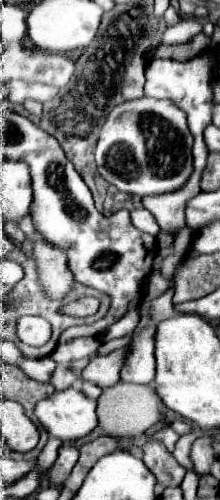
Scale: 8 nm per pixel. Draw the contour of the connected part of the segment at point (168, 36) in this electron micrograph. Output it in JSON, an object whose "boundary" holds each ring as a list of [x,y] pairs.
{"boundary":[[[186,18],[186,20],[178,22],[176,26],[170,26],[162,34],[160,46],[164,46],[164,44],[184,44],[200,32],[202,32],[202,22],[198,18]]]}

